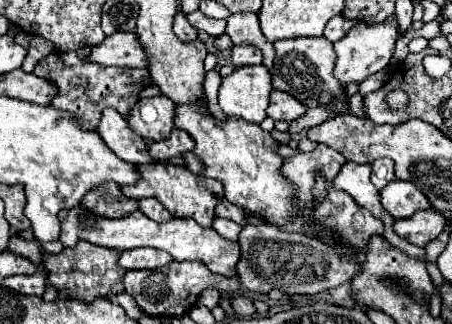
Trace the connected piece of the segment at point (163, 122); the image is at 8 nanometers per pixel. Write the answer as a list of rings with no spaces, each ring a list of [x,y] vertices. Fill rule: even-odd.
[[[155,96],[139,100],[127,120],[139,136],[157,142],[169,138],[175,126],[173,118],[175,118],[175,102],[171,102],[171,98],[167,96]]]

